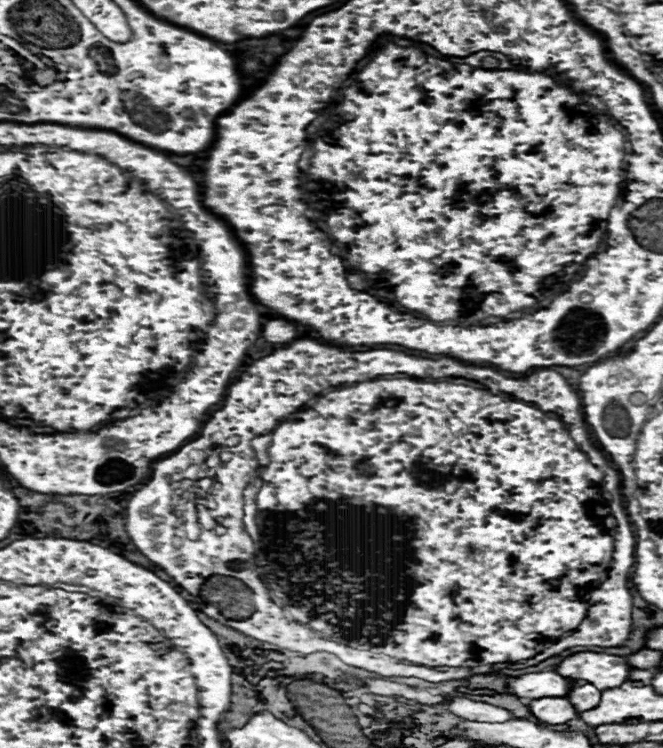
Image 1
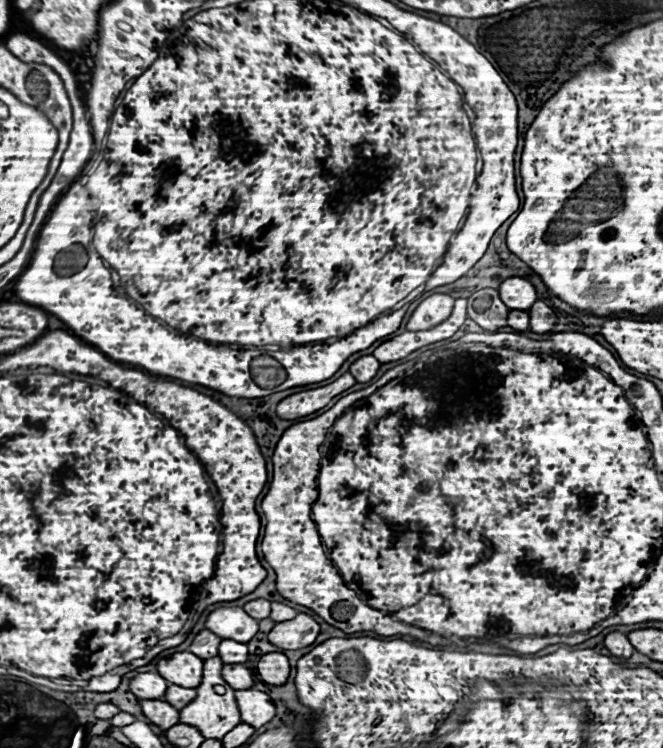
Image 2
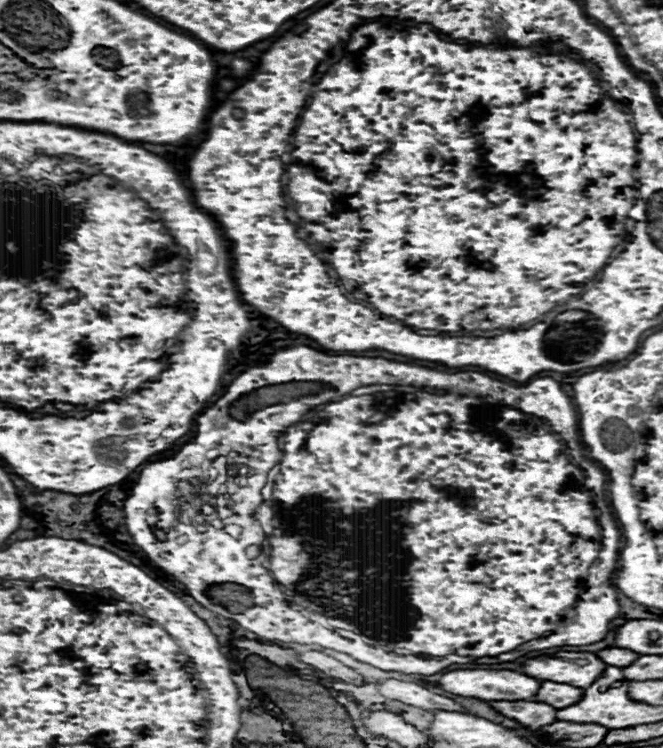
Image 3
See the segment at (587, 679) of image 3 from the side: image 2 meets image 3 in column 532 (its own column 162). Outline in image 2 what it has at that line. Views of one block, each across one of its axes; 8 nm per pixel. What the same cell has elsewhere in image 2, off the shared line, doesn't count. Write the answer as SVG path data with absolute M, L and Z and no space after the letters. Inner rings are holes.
M176 652L170 658L162 658L156 668L168 684L186 684L186 688L196 688L202 682L202 658L192 652Z

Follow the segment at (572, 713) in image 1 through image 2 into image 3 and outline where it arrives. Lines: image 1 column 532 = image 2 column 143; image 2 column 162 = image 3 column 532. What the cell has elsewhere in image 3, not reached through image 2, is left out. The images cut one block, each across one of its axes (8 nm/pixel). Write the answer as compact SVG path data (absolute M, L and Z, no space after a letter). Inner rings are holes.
M492 700L488 702L496 712L500 712L506 718L512 718L520 722L524 728L538 730L542 724L552 724L554 722L554 708L548 704L540 702L530 702L530 700Z

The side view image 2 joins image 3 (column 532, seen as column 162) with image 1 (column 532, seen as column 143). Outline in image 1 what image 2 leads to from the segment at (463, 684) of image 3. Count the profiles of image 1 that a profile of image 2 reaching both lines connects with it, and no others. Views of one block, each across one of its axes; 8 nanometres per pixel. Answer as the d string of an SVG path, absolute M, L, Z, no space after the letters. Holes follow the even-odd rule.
M534 672L508 680L508 690L520 698L534 700L534 696L566 696L574 680L560 676L558 672Z

